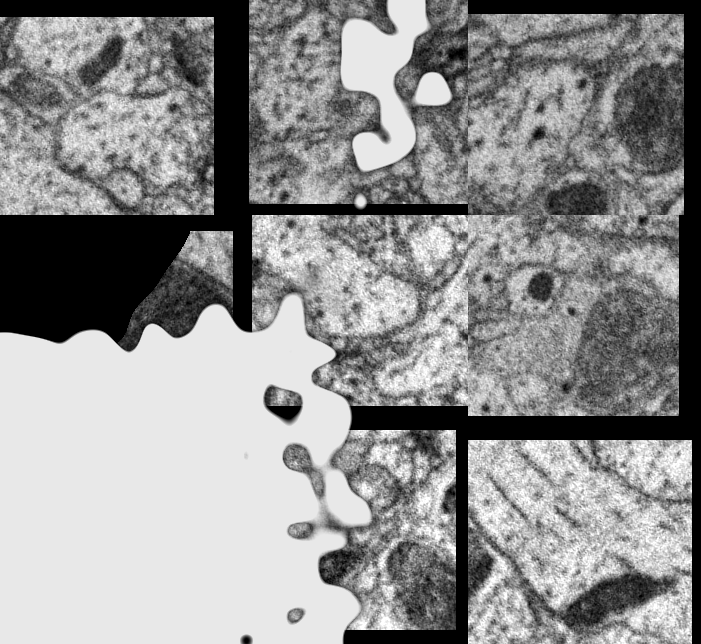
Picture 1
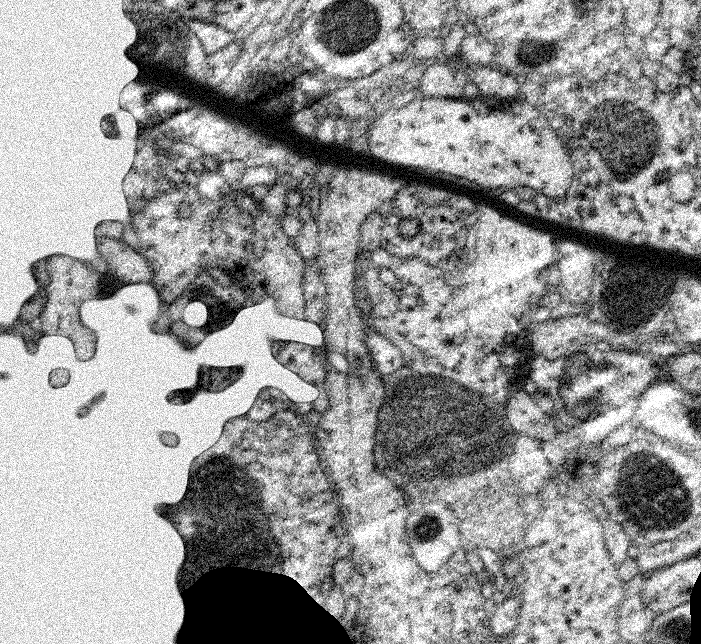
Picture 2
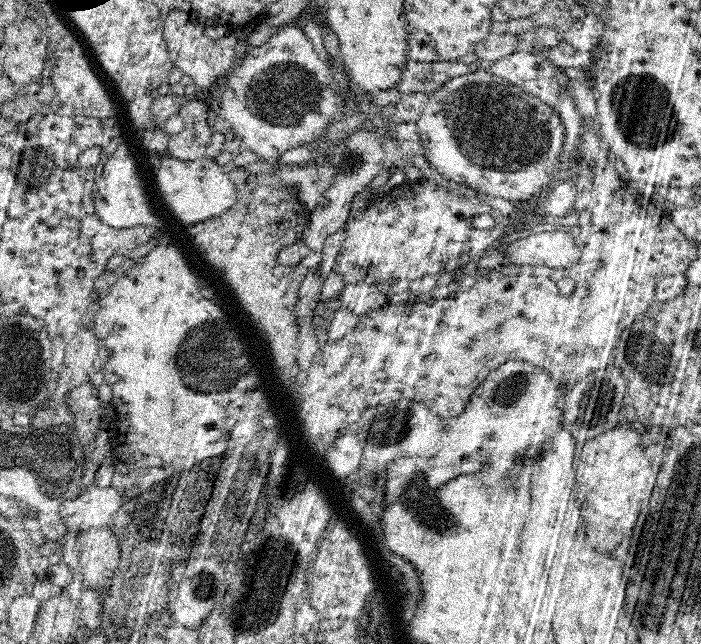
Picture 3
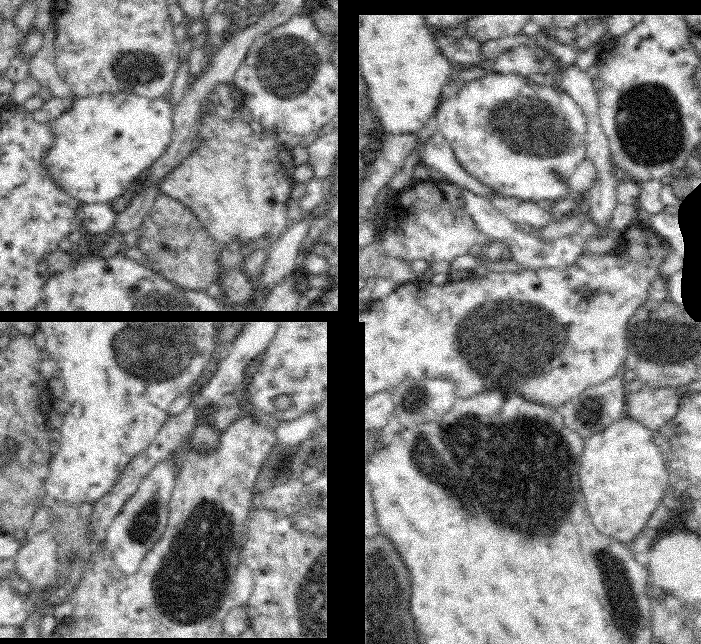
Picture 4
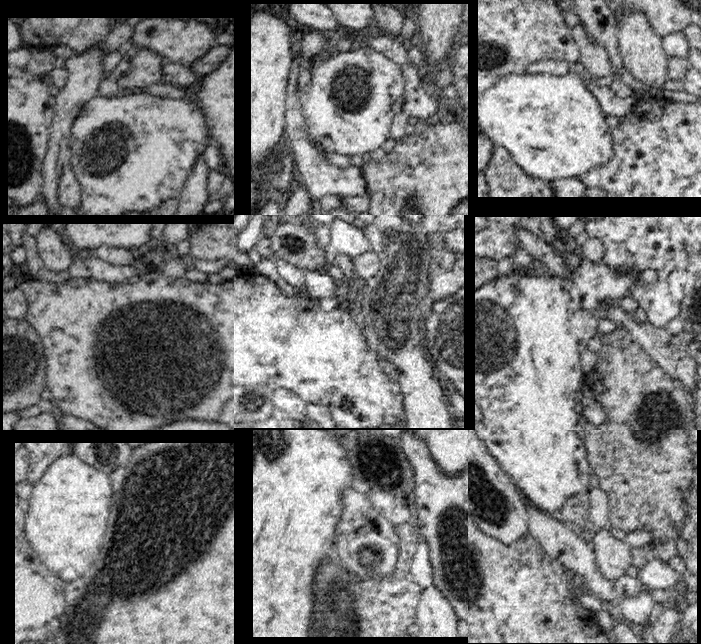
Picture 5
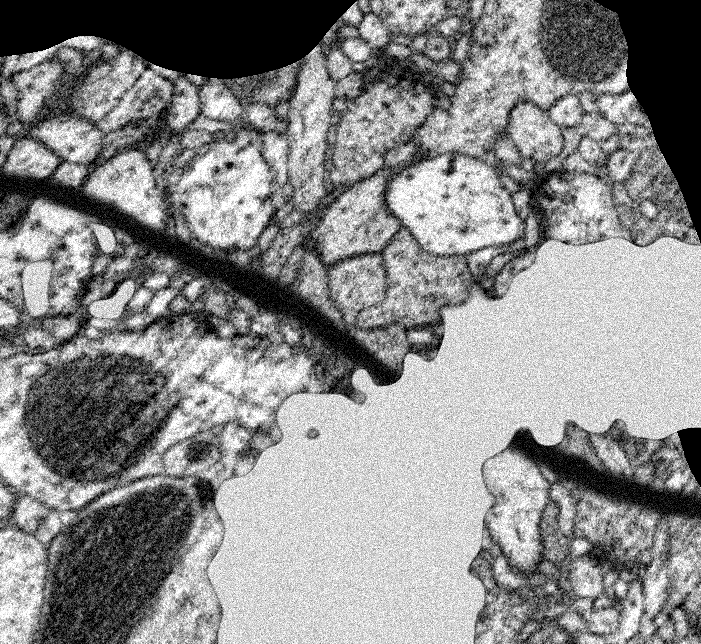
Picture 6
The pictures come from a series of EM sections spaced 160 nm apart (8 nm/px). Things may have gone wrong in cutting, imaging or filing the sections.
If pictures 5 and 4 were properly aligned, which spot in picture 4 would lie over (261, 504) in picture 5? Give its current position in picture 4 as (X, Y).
(438, 502)

